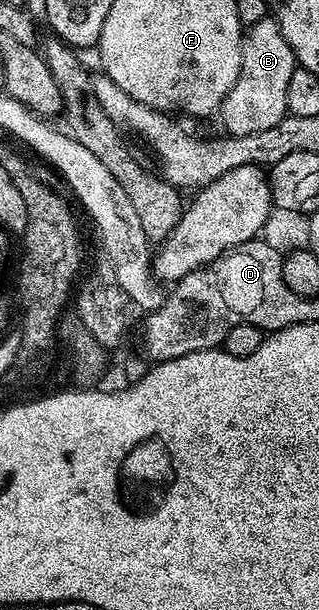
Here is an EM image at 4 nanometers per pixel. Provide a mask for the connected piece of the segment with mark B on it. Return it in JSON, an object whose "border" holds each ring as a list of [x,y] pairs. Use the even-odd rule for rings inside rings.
{"border":[[[267,17],[255,25],[251,25],[244,32],[241,40],[241,68],[235,85],[231,85],[231,93],[221,102],[219,120],[226,127],[230,136],[259,133],[263,129],[271,129],[271,125],[279,125],[279,121],[287,114],[287,84],[291,81],[291,73],[298,66],[297,56],[294,55],[291,45],[281,32],[277,20]]]}

